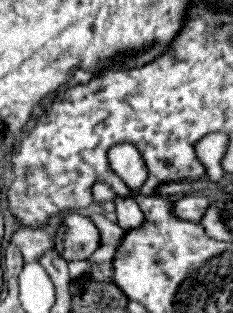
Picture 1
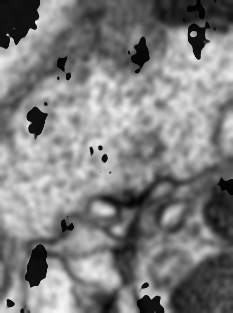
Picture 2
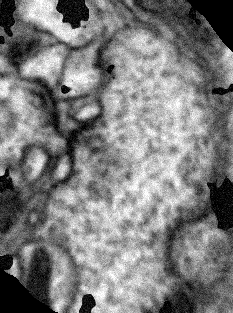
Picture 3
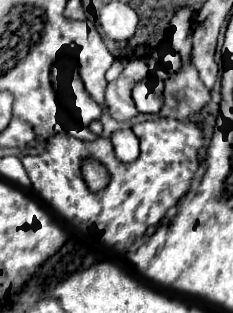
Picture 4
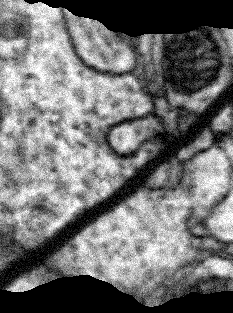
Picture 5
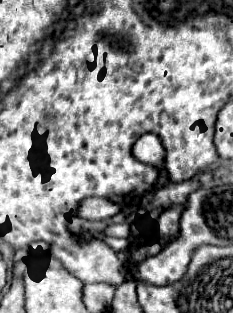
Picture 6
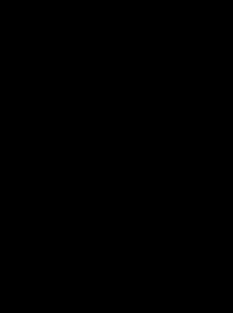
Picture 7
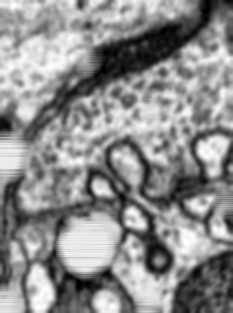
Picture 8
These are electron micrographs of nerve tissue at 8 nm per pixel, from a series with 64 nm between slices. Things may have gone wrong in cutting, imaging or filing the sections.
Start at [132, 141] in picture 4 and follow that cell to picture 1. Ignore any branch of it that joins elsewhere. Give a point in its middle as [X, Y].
[102, 192]

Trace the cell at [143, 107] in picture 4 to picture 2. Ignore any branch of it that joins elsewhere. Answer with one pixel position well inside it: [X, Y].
[84, 238]

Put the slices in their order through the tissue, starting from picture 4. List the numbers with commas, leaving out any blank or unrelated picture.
4, 8, 1, 3, 2, 6, 5

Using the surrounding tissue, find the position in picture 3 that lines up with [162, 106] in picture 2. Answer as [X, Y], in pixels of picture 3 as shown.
[123, 224]

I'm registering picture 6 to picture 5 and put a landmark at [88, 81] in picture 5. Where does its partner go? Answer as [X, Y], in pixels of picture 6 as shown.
[202, 114]

